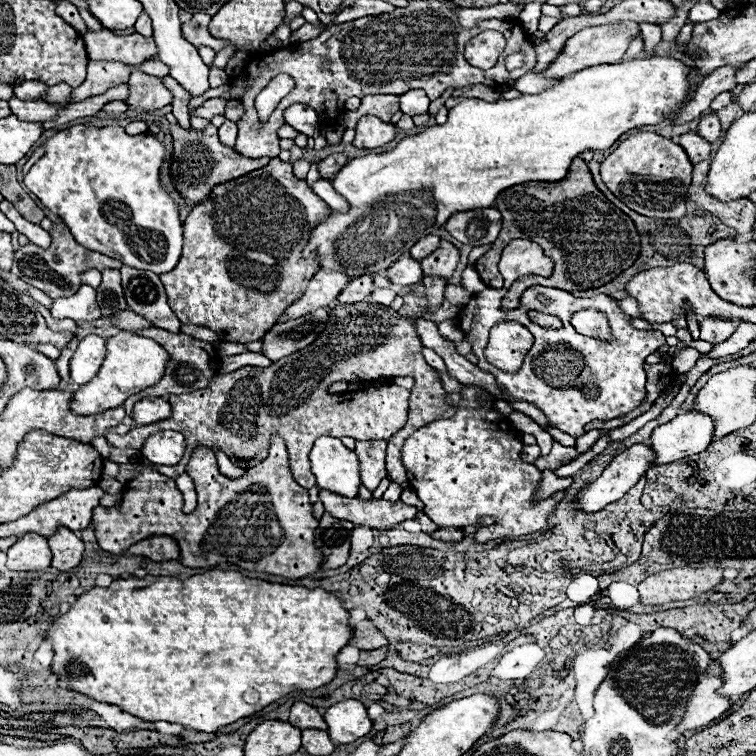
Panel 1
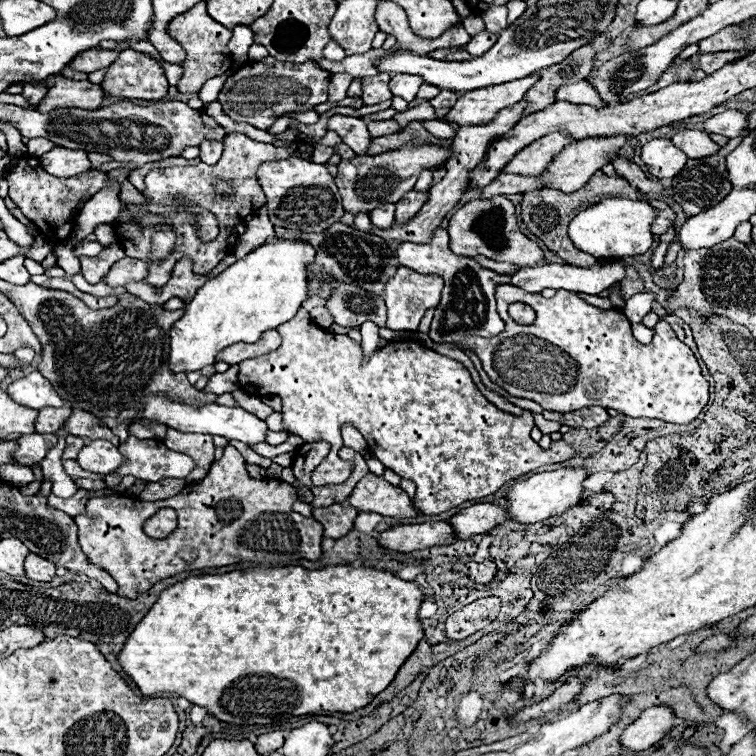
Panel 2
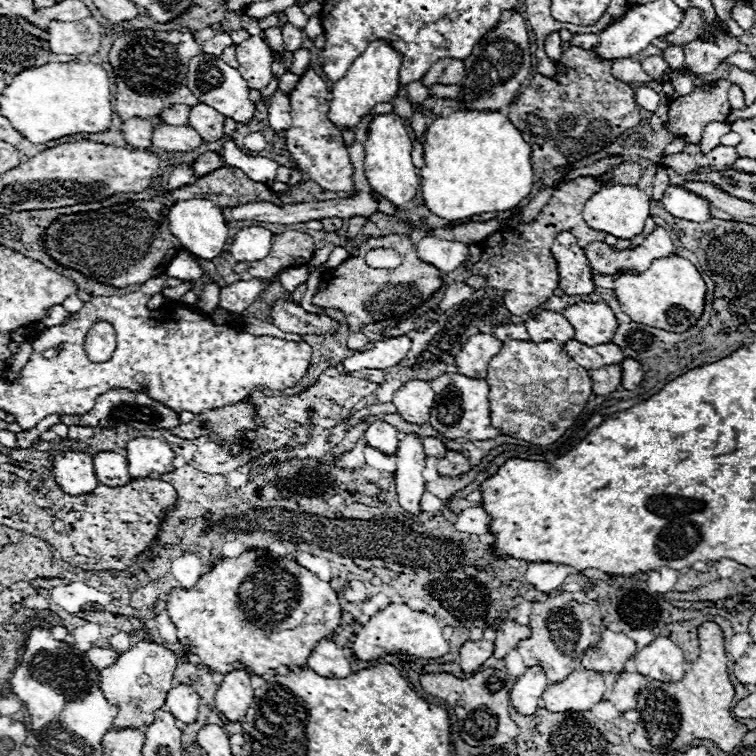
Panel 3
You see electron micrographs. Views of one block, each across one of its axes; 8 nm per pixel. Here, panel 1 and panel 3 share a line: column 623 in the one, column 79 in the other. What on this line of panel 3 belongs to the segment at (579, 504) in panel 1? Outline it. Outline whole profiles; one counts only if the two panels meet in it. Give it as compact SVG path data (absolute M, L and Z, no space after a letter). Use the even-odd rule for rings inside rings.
M60 452L54 456L52 474L62 492L72 496L86 496L98 488L92 458L82 452Z

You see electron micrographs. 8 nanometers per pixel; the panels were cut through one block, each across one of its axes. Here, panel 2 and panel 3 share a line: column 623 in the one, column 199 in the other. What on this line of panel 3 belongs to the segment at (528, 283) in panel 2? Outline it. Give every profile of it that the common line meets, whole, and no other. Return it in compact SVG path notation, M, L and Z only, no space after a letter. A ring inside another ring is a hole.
M178 250L174 260L166 268L168 278L178 278L182 282L192 282L201 278L202 274L203 270L198 260L190 252L184 252L184 250Z

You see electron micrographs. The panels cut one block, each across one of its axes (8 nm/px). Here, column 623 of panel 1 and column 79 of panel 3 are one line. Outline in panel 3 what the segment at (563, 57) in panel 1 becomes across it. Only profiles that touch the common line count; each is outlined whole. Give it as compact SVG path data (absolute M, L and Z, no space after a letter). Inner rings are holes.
M84 18L80 22L60 22L52 20L48 26L50 50L54 54L68 56L92 56L100 46L100 24L94 18Z

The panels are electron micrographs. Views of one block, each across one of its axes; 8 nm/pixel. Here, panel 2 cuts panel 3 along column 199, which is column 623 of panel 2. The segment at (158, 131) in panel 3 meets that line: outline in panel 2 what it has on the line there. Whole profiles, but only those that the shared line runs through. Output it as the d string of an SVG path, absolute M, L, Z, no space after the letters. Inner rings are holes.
M616 134L616 136L608 136L608 138L584 138L584 140L578 140L570 146L566 146L562 150L562 154L558 154L550 168L542 174L546 176L546 186L548 188L556 188L556 190L562 190L562 192L576 192L578 188L582 188L590 176L600 170L604 164L608 164L612 160L612 156L618 154L618 150L630 140L632 136L624 136L624 134Z

